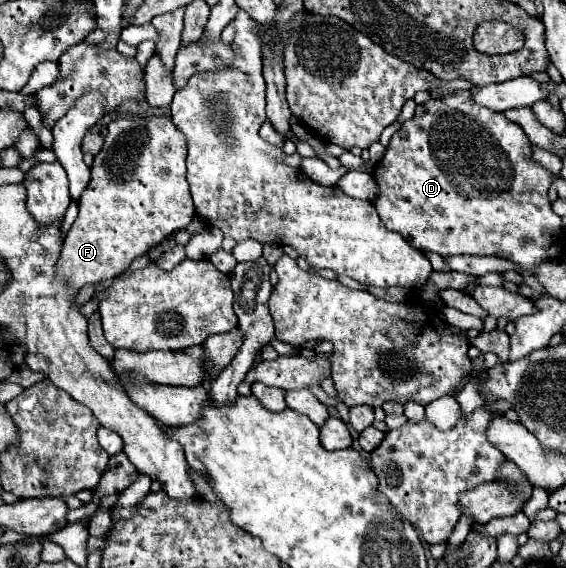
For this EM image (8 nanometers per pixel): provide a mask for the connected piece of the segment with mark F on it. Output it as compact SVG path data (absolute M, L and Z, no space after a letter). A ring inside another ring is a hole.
M120 117L108 125L102 151L94 157L92 179L78 199L78 217L64 239L56 273L64 285L78 295L84 285L110 281L126 271L130 263L162 243L164 237L188 227L194 219L194 205L186 181L186 143L170 117Z

